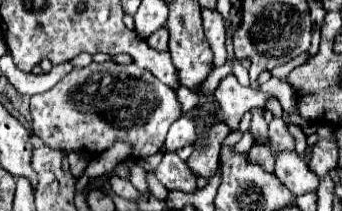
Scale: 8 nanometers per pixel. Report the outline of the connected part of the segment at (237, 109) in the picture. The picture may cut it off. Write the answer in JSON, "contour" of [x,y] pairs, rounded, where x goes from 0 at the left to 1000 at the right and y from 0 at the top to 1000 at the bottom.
{"contour":[[[667,355],[626,431],[626,460],[643,488],[649,573],[673,602],[673,621],[690,621],[713,526],[737,507],[778,507],[784,469],[801,450],[754,431],[754,412],[708,412],[684,355]]]}

